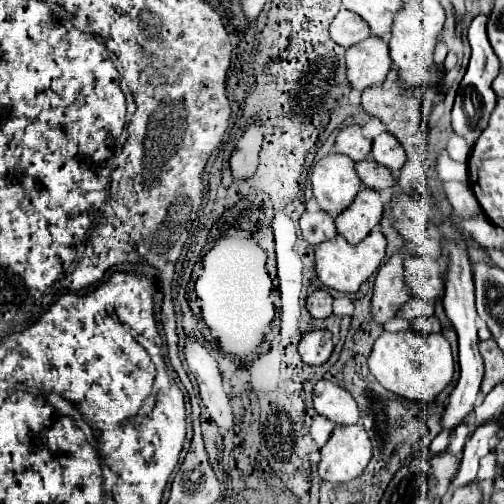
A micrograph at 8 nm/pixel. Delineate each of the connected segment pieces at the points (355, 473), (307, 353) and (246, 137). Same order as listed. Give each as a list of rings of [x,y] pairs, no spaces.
[[[362,424],[360,426],[336,426],[330,440],[322,446],[320,454],[322,454],[322,460],[318,464],[318,476],[332,484],[346,484],[346,482],[360,478],[360,474],[366,470],[372,458],[372,442]]]
[[[314,330],[302,336],[298,344],[298,354],[304,364],[318,366],[330,358],[332,348],[332,334],[328,330]]]
[[[254,120],[246,126],[244,134],[240,136],[232,158],[230,158],[230,168],[232,168],[232,176],[234,178],[250,178],[256,172],[258,166],[258,152],[262,146],[262,124],[260,120]]]

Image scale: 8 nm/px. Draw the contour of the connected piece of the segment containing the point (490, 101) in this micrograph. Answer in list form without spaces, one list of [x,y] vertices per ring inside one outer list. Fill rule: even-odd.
[[[476,16],[472,20],[472,24],[468,28],[468,42],[472,46],[472,56],[470,56],[466,76],[460,82],[460,88],[456,94],[456,102],[454,102],[454,110],[452,110],[452,128],[458,136],[462,136],[468,142],[468,146],[474,146],[474,142],[478,140],[482,130],[488,126],[488,118],[496,106],[496,94],[492,90],[492,80],[500,72],[500,62],[486,36],[486,16]]]

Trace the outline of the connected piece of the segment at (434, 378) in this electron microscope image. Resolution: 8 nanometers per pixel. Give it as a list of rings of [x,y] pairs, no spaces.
[[[414,330],[382,332],[368,356],[368,368],[388,392],[422,404],[432,404],[454,376],[454,362],[448,340],[442,334],[422,336]]]

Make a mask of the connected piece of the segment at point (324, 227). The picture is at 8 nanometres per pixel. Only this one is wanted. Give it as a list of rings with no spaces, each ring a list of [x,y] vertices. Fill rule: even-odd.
[[[306,210],[300,218],[300,228],[302,228],[302,236],[310,246],[322,244],[326,240],[332,240],[336,236],[336,226],[334,226],[334,218],[324,214],[322,210],[310,212]]]

